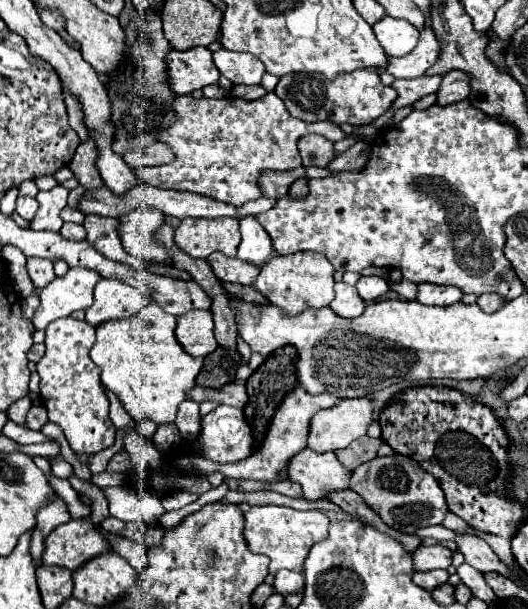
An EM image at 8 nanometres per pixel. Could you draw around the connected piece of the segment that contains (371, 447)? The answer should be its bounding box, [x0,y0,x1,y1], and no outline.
[335,435,383,471]

